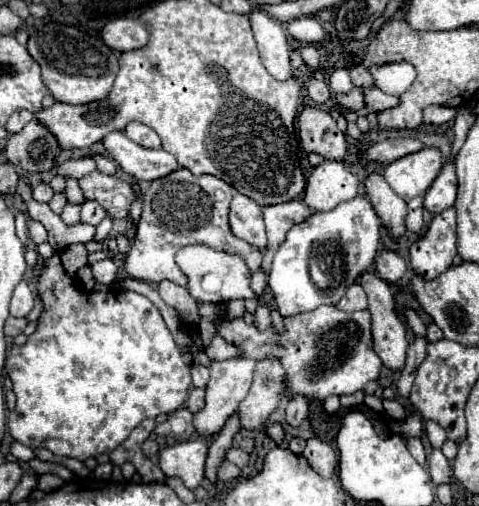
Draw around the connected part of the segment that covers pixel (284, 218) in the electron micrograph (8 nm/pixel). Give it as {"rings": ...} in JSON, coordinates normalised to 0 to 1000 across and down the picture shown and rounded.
{"rings":[[[610,393],[597,401],[580,401],[580,405],[551,405],[547,421],[555,437],[555,460],[559,460],[559,496],[547,516],[547,536],[559,540],[580,484],[589,484],[597,472],[597,457],[614,441],[622,441],[622,433],[635,433],[639,425],[651,425],[656,417],[639,409],[626,393]]]}

